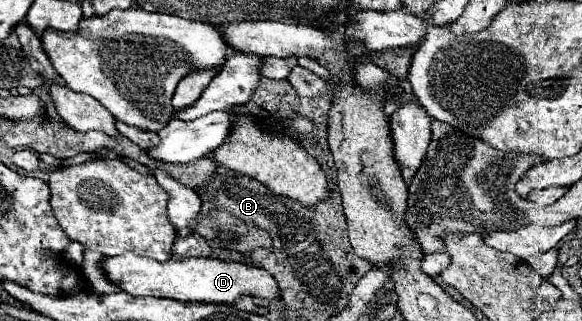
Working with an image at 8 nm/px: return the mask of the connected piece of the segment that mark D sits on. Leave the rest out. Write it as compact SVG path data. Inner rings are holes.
M123 253L117 257L105 257L103 271L109 281L135 297L167 297L197 303L235 303L241 297L251 295L267 301L281 301L281 293L273 275L263 271L263 267L253 267L249 263L221 261L211 257L183 257L159 263L151 257Z

